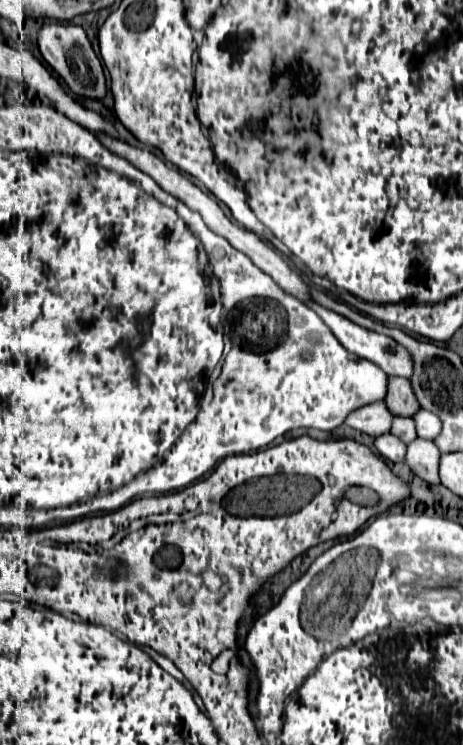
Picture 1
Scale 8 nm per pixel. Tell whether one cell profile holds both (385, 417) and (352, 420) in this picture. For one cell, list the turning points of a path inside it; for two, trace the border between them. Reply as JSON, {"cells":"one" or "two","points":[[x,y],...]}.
{"cells":"one","points":[[374,422]]}

